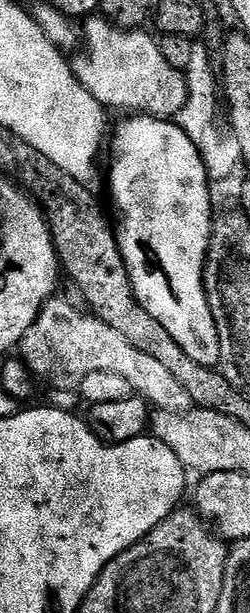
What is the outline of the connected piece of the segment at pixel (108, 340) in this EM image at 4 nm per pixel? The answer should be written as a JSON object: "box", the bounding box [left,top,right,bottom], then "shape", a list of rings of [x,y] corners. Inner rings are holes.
{"box":[21,300,191,413],"shape":[[[58,300],[46,302],[32,327],[28,327],[22,337],[21,360],[25,361],[39,382],[47,381],[55,390],[77,390],[84,375],[92,375],[95,371],[109,371],[120,375],[130,384],[131,390],[155,410],[187,413],[191,409],[188,391],[184,391],[184,387],[180,387],[180,383],[156,359],[144,355],[144,351],[136,351],[132,343],[127,343],[99,317],[85,312],[82,314],[72,309],[68,302]]]}

